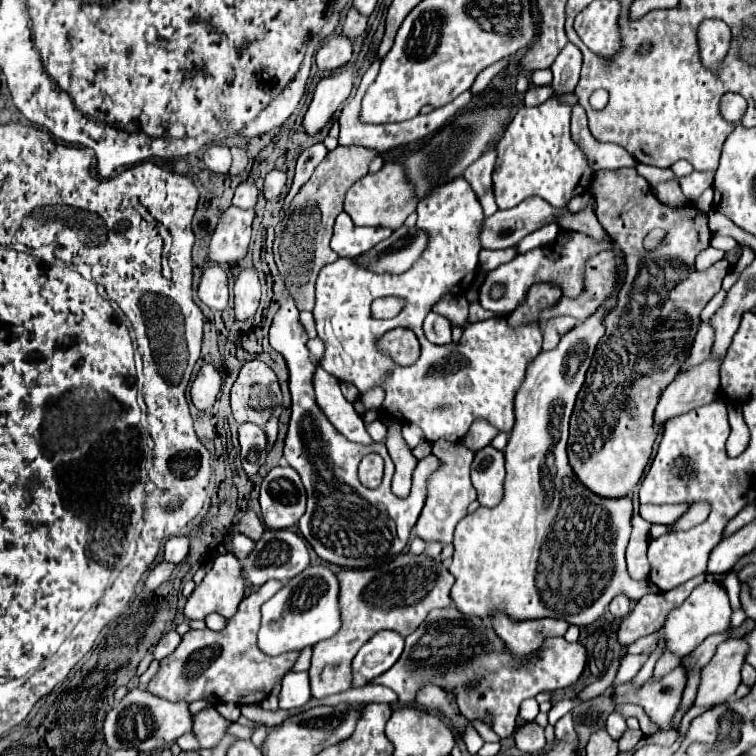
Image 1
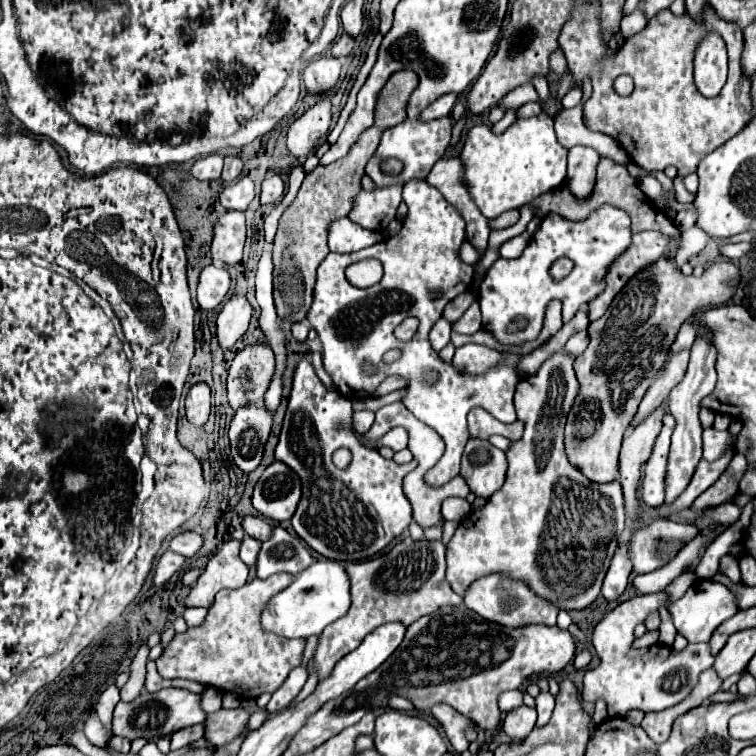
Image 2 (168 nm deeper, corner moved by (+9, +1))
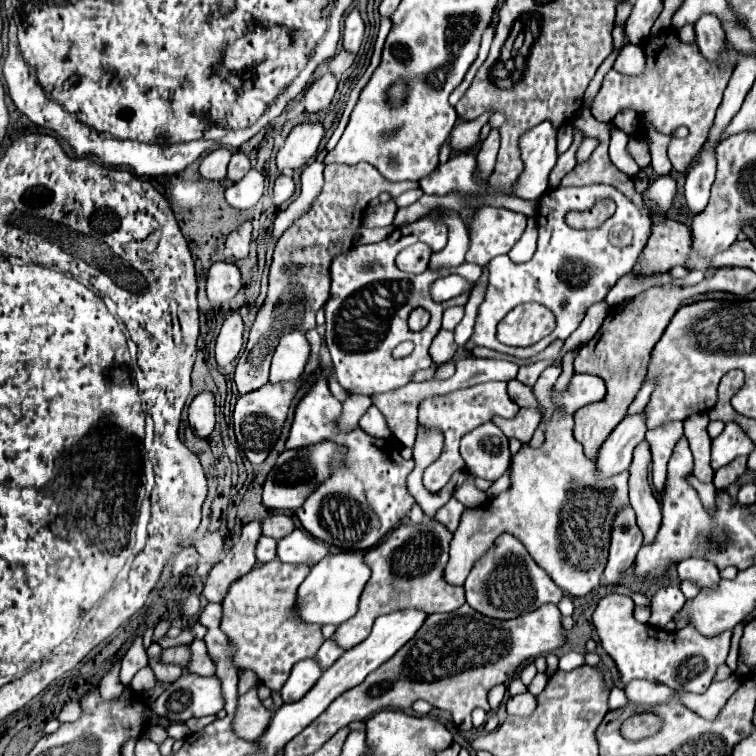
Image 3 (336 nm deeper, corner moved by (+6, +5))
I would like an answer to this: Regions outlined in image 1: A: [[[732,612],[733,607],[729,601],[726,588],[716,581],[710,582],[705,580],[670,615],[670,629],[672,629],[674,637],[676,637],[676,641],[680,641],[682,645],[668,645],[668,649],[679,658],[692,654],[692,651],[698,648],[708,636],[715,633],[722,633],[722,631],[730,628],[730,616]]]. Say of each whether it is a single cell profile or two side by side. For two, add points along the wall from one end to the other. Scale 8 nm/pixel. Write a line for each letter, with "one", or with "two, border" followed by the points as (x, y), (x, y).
A: one

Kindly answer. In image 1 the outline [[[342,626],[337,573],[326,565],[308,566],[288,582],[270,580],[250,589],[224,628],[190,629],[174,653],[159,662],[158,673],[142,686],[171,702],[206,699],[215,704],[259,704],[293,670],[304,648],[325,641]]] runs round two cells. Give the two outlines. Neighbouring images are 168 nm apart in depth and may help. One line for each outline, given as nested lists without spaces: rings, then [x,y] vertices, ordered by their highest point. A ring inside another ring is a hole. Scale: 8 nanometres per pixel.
[[[326,565],[308,566],[263,603],[257,645],[265,655],[271,656],[301,652],[332,637],[340,626],[342,618],[337,573]]]
[[[270,580],[256,589],[250,589],[238,605],[236,614],[225,620],[221,630],[190,629],[182,635],[180,645],[174,653],[159,662],[158,673],[142,688],[164,700],[186,701],[188,704],[206,699],[214,705],[241,706],[247,703],[259,704],[266,699],[275,686],[280,685],[282,678],[293,670],[300,656],[300,652],[265,655],[257,645],[262,605],[282,589],[284,584],[279,580]]]

